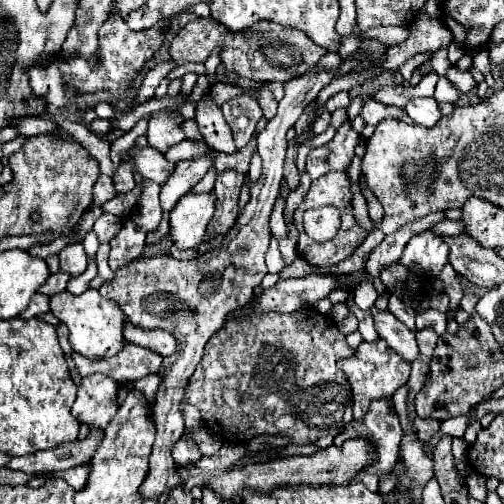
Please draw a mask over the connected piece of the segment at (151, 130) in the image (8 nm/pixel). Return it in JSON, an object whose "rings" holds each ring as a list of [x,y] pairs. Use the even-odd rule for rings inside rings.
{"rings":[[[175,108],[153,112],[153,120],[149,120],[149,128],[147,128],[149,146],[165,154],[171,146],[183,142],[187,138],[185,132],[181,130],[183,120],[185,118]]]}

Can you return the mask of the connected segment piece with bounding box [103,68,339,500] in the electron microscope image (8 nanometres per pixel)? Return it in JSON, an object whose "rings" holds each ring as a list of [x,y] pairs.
{"rings":[[[313,68],[289,82],[283,84],[285,96],[279,102],[277,116],[265,126],[265,130],[257,136],[257,150],[263,158],[263,172],[257,182],[249,182],[249,202],[241,210],[237,224],[231,232],[211,248],[207,254],[179,262],[173,258],[141,258],[121,266],[113,280],[105,282],[105,298],[115,300],[125,312],[127,320],[143,330],[167,330],[177,340],[177,351],[163,358],[159,374],[163,376],[163,384],[157,390],[153,418],[157,424],[157,438],[153,444],[153,452],[149,456],[149,476],[141,486],[143,498],[157,500],[163,492],[175,488],[181,480],[175,470],[175,460],[171,456],[171,446],[185,432],[185,420],[181,418],[181,404],[185,402],[185,386],[193,376],[195,366],[201,362],[203,348],[207,340],[223,326],[229,312],[241,308],[253,298],[253,288],[261,284],[267,274],[265,252],[271,242],[271,226],[269,218],[279,196],[279,182],[283,178],[283,162],[287,152],[287,130],[295,126],[301,118],[307,104],[311,104],[319,92],[337,78],[339,68]]]}

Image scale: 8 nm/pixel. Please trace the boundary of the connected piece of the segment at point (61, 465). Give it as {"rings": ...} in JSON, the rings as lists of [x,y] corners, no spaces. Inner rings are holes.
{"rings":[[[91,426],[91,432],[85,440],[75,440],[71,444],[41,450],[41,452],[27,454],[21,458],[13,458],[13,460],[9,460],[9,464],[5,468],[21,470],[27,474],[45,474],[45,472],[69,470],[77,464],[89,462],[89,458],[93,458],[95,450],[97,450],[101,438],[103,438],[103,430],[97,426]]]}

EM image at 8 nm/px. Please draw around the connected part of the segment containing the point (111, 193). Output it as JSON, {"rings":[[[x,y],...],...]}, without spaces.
{"rings":[[[105,174],[99,176],[95,188],[93,188],[93,204],[97,206],[103,206],[105,202],[113,200],[115,198],[115,188],[113,188],[113,180]]]}

